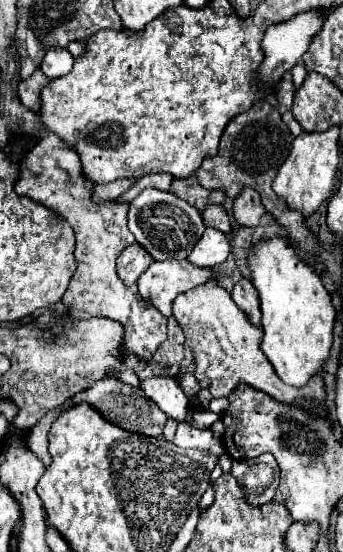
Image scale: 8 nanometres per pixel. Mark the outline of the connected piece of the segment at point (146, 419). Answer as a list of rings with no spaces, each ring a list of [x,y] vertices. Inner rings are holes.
[[[104,378],[100,382],[96,382],[92,388],[84,390],[84,392],[78,392],[72,400],[66,402],[66,406],[72,404],[78,404],[78,402],[86,402],[92,404],[98,412],[102,412],[102,416],[106,420],[110,420],[112,424],[124,428],[124,430],[130,430],[130,432],[138,432],[138,434],[144,434],[144,436],[160,436],[162,434],[162,428],[168,420],[168,416],[156,406],[156,402],[152,402],[148,396],[144,396],[144,392],[140,388],[134,388],[130,384],[124,384],[116,378]]]

